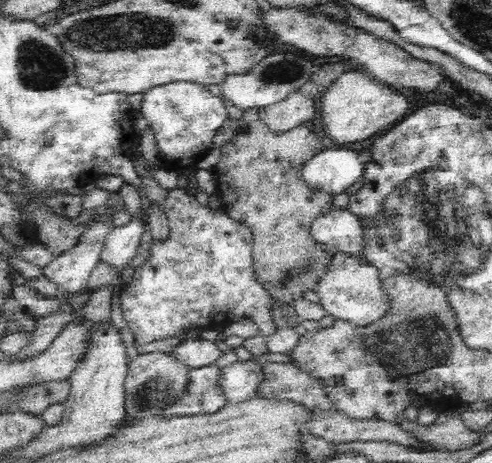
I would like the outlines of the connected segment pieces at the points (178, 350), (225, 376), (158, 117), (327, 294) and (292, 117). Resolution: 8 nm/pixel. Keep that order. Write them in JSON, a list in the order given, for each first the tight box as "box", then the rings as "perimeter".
[{"box":[166,338,221,370],"perimeter":[[[199,338],[184,341],[166,354],[189,370],[213,365],[221,357],[221,352],[215,343]]]},{"box":[216,362,262,406],"perimeter":[[[236,362],[225,368],[219,368],[216,387],[220,389],[226,406],[240,404],[255,397],[256,384],[262,378],[261,369],[256,362]]]},{"box":[138,81,227,166],"perimeter":[[[182,81],[155,86],[145,92],[138,114],[146,117],[148,128],[168,160],[182,166],[196,162],[206,153],[216,131],[227,119],[224,99],[210,93],[206,86]]]},{"box":[309,253,388,326],"perimeter":[[[334,253],[328,255],[326,270],[322,276],[318,276],[316,286],[309,296],[334,320],[346,321],[350,325],[366,326],[378,320],[388,306],[388,301],[378,284],[378,270],[366,264],[362,257],[354,258],[344,253]]]},{"box":[258,91,316,136],"perimeter":[[[295,91],[278,104],[258,111],[259,120],[268,127],[268,131],[282,136],[291,128],[312,120],[316,112],[315,103],[314,97]]]}]

